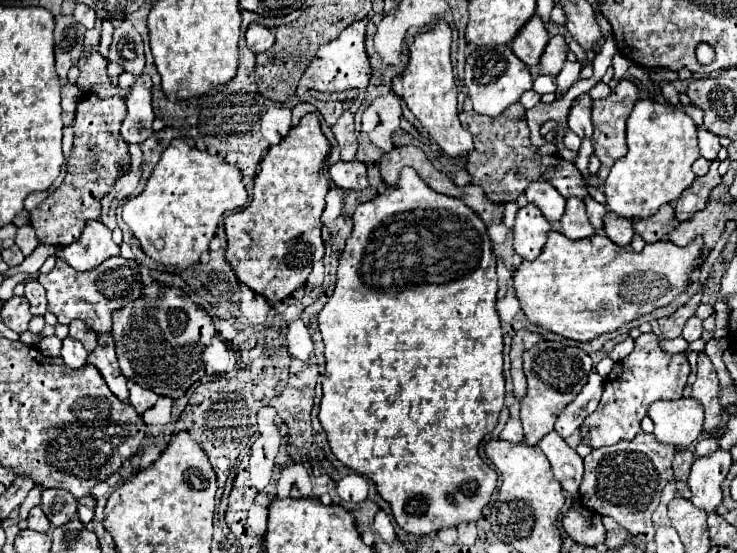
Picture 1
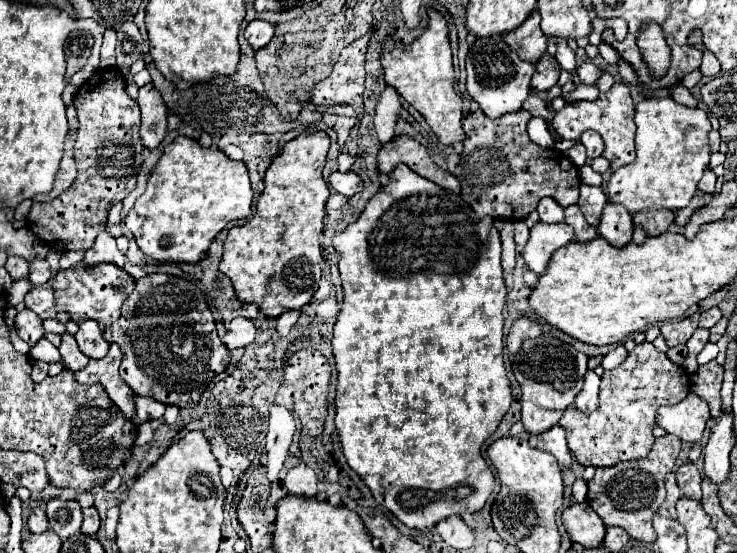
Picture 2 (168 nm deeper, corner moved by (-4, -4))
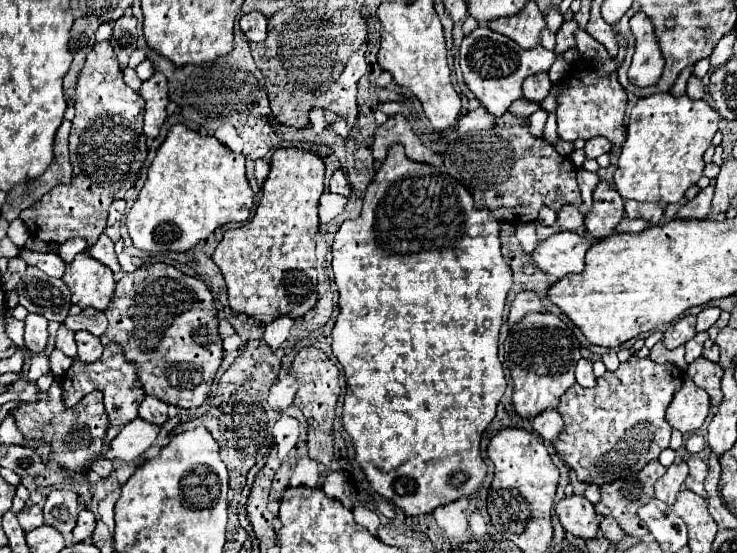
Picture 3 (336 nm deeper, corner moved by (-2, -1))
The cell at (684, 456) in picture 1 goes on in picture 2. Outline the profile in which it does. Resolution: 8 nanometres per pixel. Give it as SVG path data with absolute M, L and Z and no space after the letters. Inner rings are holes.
M682 464L678 468L678 486L684 492L684 496L700 500L702 498L700 482L702 482L702 472L698 470L696 464Z

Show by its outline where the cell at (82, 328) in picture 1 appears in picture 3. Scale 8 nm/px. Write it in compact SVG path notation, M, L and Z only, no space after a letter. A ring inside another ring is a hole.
M76 331L76 343L78 343L78 359L86 363L94 363L102 355L102 343L96 335L88 331Z

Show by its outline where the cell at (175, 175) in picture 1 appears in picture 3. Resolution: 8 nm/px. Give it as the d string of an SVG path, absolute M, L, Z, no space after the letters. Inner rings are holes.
M174 125L160 145L148 179L126 215L126 227L134 247L150 253L188 251L208 239L216 227L242 223L252 207L252 189L246 179L244 155L232 153L216 137L200 137L196 131Z

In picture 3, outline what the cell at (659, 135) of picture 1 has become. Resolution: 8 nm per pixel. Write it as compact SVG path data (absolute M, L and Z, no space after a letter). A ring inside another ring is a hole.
M656 93L638 99L630 111L628 137L622 147L618 169L614 173L614 187L622 199L678 203L686 189L702 177L704 151L718 131L720 115L704 101L690 97L672 97L670 93Z

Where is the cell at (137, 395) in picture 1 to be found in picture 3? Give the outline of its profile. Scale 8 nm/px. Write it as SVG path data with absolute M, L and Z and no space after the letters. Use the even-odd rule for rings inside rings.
M146 395L144 401L140 403L140 409L138 409L138 415L148 421L148 423L156 423L156 425L162 425L166 419L168 419L168 405L152 395Z

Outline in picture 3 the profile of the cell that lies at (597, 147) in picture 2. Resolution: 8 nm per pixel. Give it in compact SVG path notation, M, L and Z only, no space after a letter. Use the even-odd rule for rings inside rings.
M592 137L590 141L586 141L586 145L584 145L584 151L586 151L586 157L590 157L590 159L596 159L598 155L602 155L602 153L608 153L610 151L610 141L606 139L606 137Z

